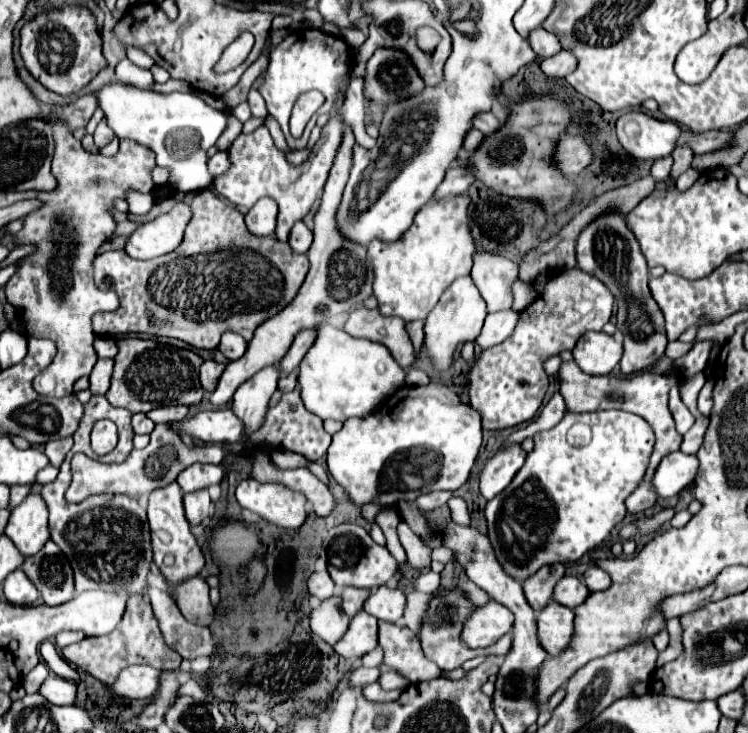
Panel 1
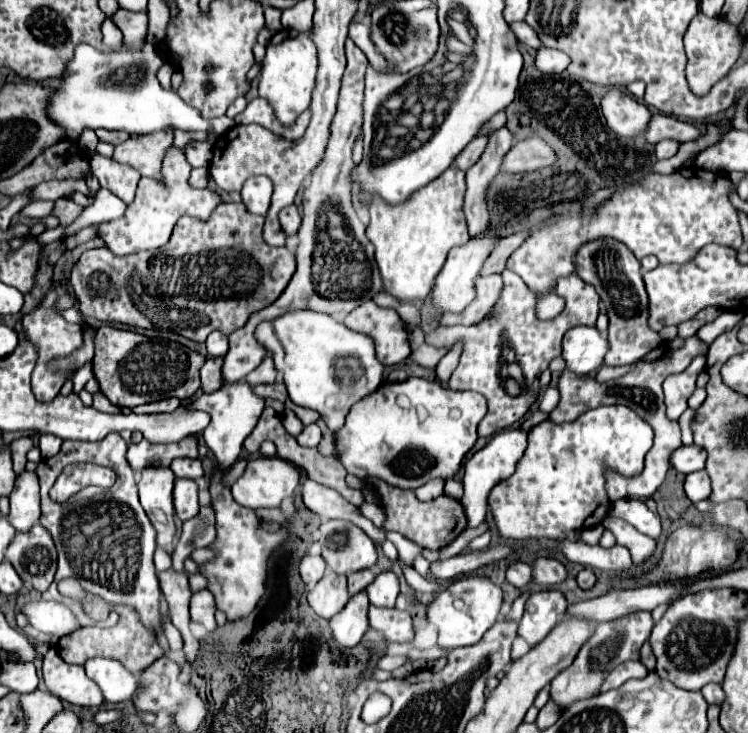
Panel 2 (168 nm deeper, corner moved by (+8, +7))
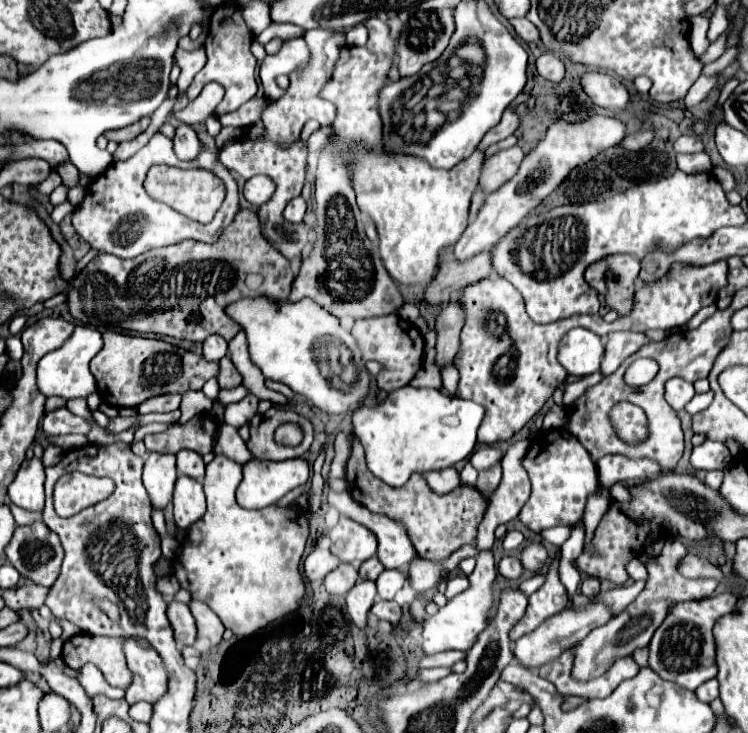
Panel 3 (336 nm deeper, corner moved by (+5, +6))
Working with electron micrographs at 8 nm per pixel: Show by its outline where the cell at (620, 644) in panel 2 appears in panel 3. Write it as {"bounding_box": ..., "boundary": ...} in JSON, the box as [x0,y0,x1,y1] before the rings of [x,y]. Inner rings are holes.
{"bounding_box":[574,538,718,680],"boundary":[[[670,538],[666,540],[662,554],[656,558],[656,562],[646,564],[646,568],[648,568],[648,582],[646,582],[644,592],[632,604],[628,604],[616,618],[608,620],[604,626],[598,626],[596,630],[592,630],[576,646],[574,674],[580,680],[588,680],[588,678],[596,678],[596,676],[604,674],[604,670],[608,670],[612,666],[612,662],[616,662],[616,658],[630,656],[636,648],[648,646],[652,634],[668,616],[670,606],[674,606],[676,602],[682,602],[682,600],[708,598],[708,596],[712,596],[712,592],[718,586],[718,582],[712,578],[710,580],[688,580],[688,578],[680,576],[674,566],[674,540],[670,540]]]}

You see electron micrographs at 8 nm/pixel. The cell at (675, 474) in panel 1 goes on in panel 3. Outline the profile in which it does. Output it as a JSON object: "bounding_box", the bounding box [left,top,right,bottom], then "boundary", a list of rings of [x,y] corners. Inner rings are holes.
{"bounding_box":[690,440,732,470],"boundary":[[[706,440],[700,446],[694,446],[690,462],[694,470],[722,470],[732,460],[732,454],[728,448],[724,448],[722,442]]]}

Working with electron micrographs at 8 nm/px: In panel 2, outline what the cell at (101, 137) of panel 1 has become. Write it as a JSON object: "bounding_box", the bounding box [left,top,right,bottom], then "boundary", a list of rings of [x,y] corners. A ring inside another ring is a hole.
{"bounding_box":[95,129,129,145],"boundary":[[[97,129],[95,131],[99,141],[105,141],[105,143],[111,143],[111,145],[119,145],[121,141],[125,141],[129,135],[127,133],[121,133],[121,131],[107,131],[107,129]]]}

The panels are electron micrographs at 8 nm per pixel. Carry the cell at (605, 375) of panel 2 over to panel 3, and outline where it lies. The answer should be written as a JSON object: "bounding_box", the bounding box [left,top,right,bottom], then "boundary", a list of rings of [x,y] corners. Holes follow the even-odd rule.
{"bounding_box":[564,372,604,406],"boundary":[[[594,372],[594,374],[590,374],[590,376],[584,376],[584,378],[580,378],[580,380],[572,382],[572,384],[568,384],[566,390],[564,390],[564,404],[570,406],[576,398],[580,398],[590,386],[594,386],[594,384],[600,382],[602,378],[604,378],[604,376],[602,376],[600,372]]]}

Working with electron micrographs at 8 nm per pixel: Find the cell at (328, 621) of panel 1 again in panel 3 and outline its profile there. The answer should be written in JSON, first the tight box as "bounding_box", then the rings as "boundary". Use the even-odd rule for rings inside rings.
{"bounding_box":[324,564,358,594],"boundary":[[[340,564],[336,570],[332,570],[324,584],[326,584],[326,590],[332,592],[332,594],[348,594],[348,590],[356,584],[358,580],[358,570],[354,564]]]}

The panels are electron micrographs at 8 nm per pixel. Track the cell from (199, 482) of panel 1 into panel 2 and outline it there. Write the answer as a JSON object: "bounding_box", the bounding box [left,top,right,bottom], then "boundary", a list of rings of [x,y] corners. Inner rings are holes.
{"bounding_box":[171,459,203,479],"boundary":[[[175,459],[171,463],[171,471],[175,473],[175,477],[179,479],[199,479],[203,477],[203,465],[201,459]]]}

